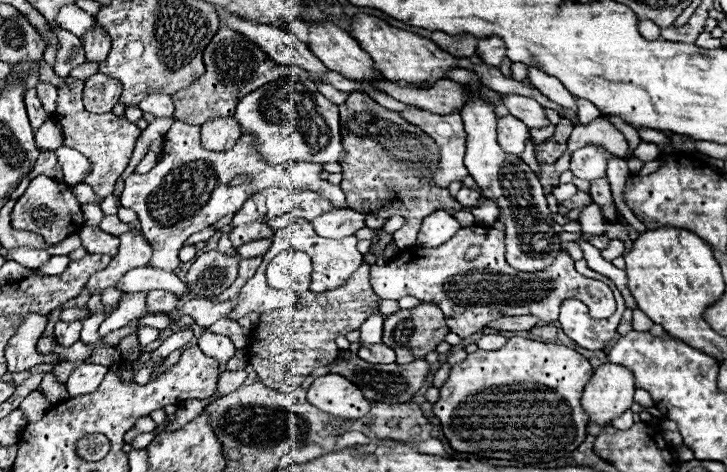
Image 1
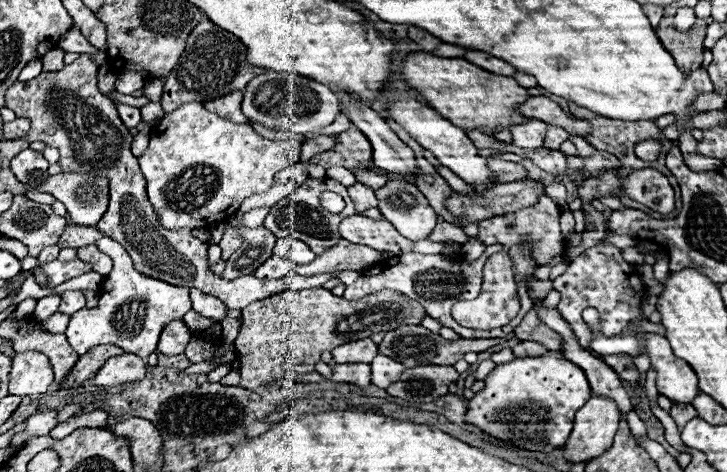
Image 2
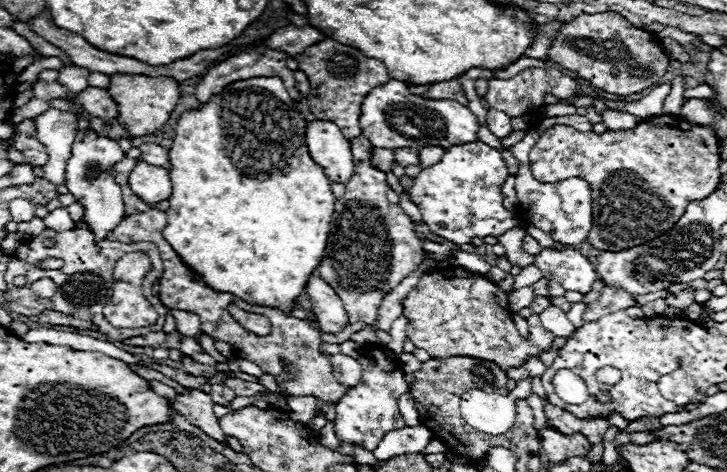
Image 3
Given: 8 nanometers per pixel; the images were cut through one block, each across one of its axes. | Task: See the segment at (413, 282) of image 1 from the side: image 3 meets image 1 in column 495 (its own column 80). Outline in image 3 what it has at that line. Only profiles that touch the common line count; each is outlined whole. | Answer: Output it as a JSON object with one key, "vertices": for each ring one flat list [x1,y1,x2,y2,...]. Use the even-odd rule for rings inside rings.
{"vertices":[[46,228,32,242,18,246,14,250,14,254,10,256,8,270,6,270,6,282,8,282,8,288,10,290,4,294,4,298,8,302,8,308,12,312,22,314,22,316,34,316,34,314,40,314,44,310,64,312,68,316,74,316,74,318,92,322,98,328,98,332,106,334,110,340,122,342,122,340,132,338,132,336,144,336,148,332,160,332,162,330,164,318,166,318,166,308,152,294,152,284,154,284,156,278,162,278,162,260,160,260,158,248,152,242,134,242,134,244,122,244,122,242,114,242,114,240,96,242,94,240,94,234,90,230,84,230,84,228,74,228,74,230,64,230,64,232,54,232,54,230,48,230],[46,240,52,240,54,244,52,246,44,246],[128,252,144,252,148,256,150,264,152,264,150,272,144,276,142,290,144,290,144,296,150,300,150,304,156,308,156,312,158,312,160,318,158,318,158,324,156,326,150,326,148,330,118,330,118,328,112,328,112,324,108,324,104,320,104,314,102,314,104,304,112,296,112,280,114,280,112,274,114,274,116,260,120,260],[50,258,60,258,66,264,62,268,58,268,58,270,42,270,40,266,20,266,20,262,22,264,38,264,38,262,44,262,44,260,50,260],[68,262,80,262,80,264,68,264],[16,276,26,276,26,284,24,286,14,286,14,278],[40,278,50,278,50,280,56,282,58,290,56,290,54,298,38,298,38,296,34,296,30,292,30,284,36,282,36,280,40,280]]}

